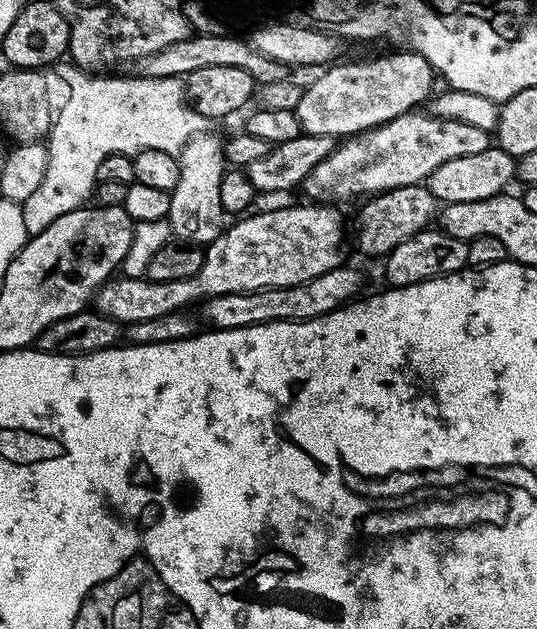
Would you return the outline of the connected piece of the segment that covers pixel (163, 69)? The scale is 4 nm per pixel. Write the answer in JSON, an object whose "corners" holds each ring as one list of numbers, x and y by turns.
{"corners":[[194,34,184,37,176,43,163,48,154,55,148,55,140,61,141,72,149,79,158,77,181,77,187,76,194,70,212,68,214,66,230,66,231,68,244,69,250,73,252,79,259,85,271,84,277,85,278,81,282,80,288,72,287,65,279,64,276,60,268,59,260,52,255,51,251,43,234,38,236,36,227,35,208,35]]}

